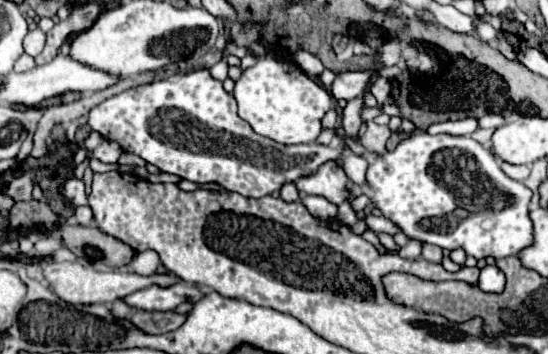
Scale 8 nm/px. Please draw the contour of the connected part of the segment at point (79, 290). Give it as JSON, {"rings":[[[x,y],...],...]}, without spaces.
{"rings":[[[44,261],[42,267],[44,267],[46,279],[50,281],[52,291],[60,299],[64,299],[66,303],[82,303],[82,305],[112,303],[112,301],[122,299],[122,297],[126,297],[134,291],[144,289],[146,285],[154,283],[154,285],[166,287],[166,285],[172,285],[174,281],[178,281],[174,275],[160,275],[160,273],[154,273],[150,277],[142,277],[142,275],[136,275],[136,273],[102,273],[102,271],[96,271],[92,267],[84,267],[84,265],[68,263],[68,261]]]}

